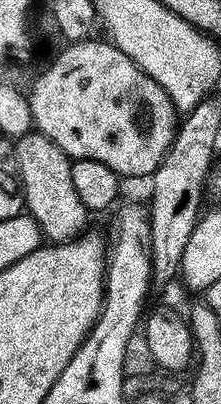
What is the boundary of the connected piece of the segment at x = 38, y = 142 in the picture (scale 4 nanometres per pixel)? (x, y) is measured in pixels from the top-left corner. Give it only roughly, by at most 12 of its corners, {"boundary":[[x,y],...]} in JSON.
{"boundary":[[35,130],[17,139],[27,213],[52,242],[75,239],[88,211],[71,157]]}

